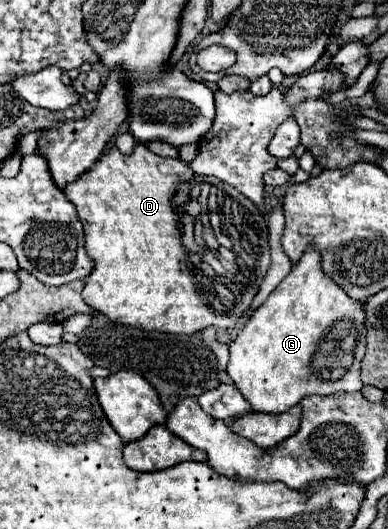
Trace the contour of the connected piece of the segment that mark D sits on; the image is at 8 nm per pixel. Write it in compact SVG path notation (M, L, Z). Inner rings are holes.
M138 143L130 155L120 153L118 147L110 147L102 153L92 169L88 169L76 181L64 187L66 197L78 209L78 217L84 225L86 253L94 261L94 269L86 277L86 287L82 291L84 301L92 309L108 315L116 323L164 333L190 335L210 325L222 329L236 327L242 313L250 307L254 295L258 293L258 287L266 277L270 265L266 219L242 193L226 185L224 195L230 199L232 225L238 231L238 239L234 241L232 251L240 257L236 257L234 261L202 259L200 253L188 251L184 247L180 215L172 207L178 185L190 181L192 177L194 171L184 161L158 157L146 145Z

